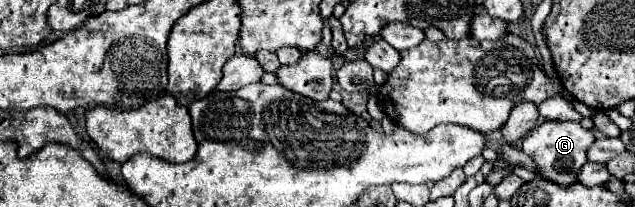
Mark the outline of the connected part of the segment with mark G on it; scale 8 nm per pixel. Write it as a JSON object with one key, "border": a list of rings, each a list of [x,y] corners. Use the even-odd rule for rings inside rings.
{"border":[[[544,121],[534,127],[522,141],[522,151],[532,157],[536,163],[538,175],[546,181],[552,181],[560,187],[570,187],[578,181],[578,173],[582,165],[588,163],[588,149],[596,141],[594,131],[584,129],[576,121]]]}

